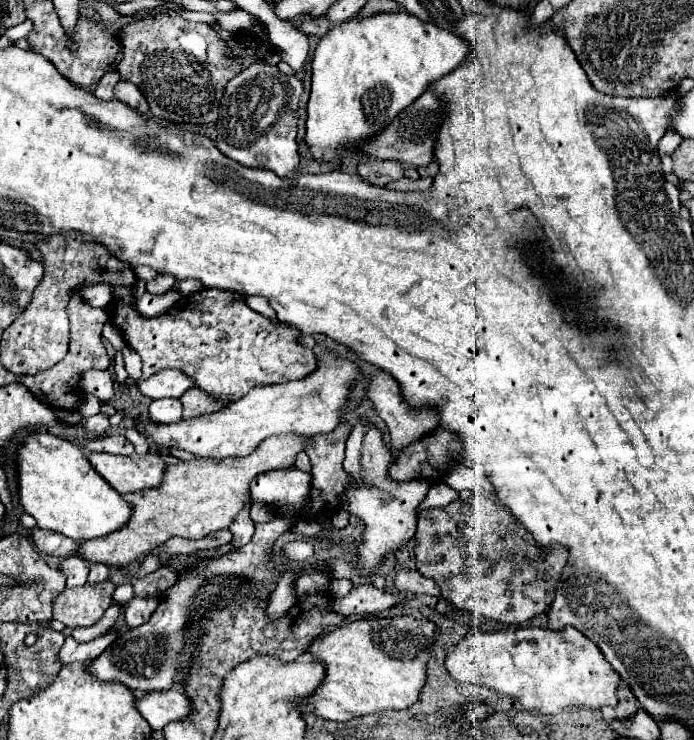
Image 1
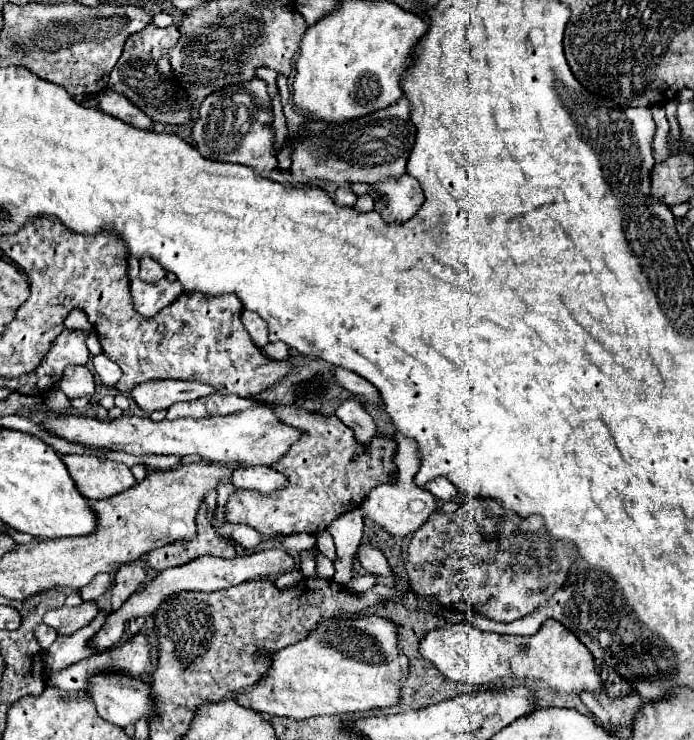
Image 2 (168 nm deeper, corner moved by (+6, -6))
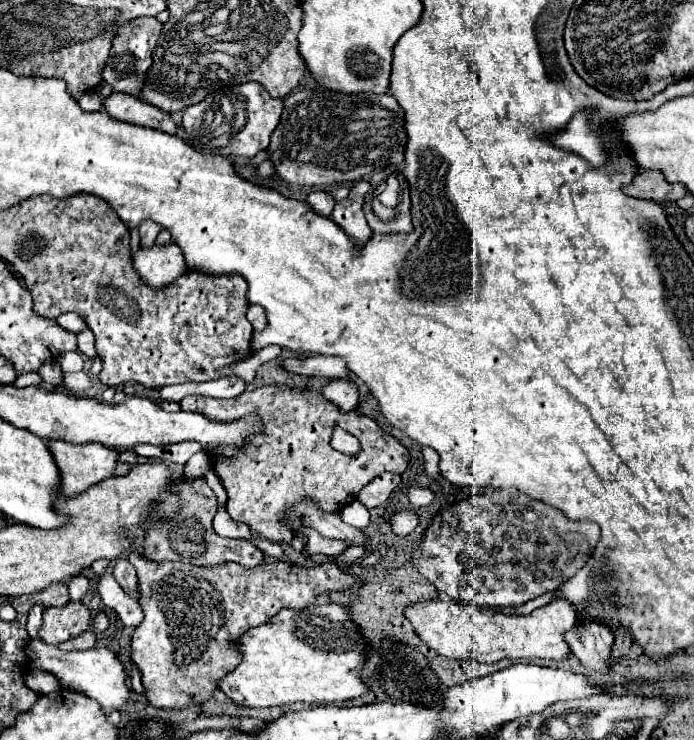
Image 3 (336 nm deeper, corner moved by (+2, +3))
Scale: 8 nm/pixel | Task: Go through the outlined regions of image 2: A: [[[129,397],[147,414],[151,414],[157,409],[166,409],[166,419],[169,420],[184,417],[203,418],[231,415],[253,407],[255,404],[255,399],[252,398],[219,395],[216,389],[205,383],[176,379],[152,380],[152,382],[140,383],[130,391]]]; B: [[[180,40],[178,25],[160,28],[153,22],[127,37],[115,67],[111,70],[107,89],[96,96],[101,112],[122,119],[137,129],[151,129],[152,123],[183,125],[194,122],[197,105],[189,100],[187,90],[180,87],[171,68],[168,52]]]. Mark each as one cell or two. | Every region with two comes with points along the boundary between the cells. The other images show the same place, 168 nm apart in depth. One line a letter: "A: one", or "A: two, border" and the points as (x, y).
A: two, border (216, 392), (199, 398), (179, 400), (166, 409)
B: two, border (107, 89), (122, 94), (152, 122)

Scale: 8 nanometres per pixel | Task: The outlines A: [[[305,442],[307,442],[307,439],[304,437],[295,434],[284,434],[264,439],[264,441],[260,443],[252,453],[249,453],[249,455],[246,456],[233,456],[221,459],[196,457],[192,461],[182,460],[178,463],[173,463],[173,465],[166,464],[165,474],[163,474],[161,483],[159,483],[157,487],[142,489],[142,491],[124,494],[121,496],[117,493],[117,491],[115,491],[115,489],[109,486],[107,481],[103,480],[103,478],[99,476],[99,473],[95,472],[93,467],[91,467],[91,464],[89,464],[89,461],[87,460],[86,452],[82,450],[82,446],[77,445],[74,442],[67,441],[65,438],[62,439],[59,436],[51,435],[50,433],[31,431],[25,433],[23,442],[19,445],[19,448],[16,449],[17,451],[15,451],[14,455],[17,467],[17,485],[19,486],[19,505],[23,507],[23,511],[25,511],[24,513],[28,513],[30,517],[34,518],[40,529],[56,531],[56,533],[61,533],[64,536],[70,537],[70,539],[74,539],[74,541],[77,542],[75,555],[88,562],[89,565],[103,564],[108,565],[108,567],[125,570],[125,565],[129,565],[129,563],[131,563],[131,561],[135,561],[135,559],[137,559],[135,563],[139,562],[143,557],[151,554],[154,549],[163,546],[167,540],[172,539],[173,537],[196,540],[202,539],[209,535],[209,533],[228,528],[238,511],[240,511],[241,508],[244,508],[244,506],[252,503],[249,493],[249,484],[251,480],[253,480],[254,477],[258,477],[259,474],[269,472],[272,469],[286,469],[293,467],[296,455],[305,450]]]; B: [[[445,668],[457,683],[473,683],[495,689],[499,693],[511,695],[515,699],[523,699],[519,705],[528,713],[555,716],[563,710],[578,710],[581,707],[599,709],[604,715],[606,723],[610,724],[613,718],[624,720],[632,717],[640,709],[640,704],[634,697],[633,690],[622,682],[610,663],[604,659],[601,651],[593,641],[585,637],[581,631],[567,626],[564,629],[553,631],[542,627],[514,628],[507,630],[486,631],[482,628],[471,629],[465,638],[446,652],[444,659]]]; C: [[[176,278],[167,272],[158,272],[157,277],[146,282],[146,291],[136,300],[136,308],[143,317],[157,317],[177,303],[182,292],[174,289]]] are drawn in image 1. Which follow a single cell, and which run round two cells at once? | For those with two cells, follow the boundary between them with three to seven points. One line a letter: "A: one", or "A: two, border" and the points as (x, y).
A: two, border (122, 495), (130, 506), (130, 514), (124, 525), (103, 536), (88, 538), (77, 544)
B: two, border (622, 683), (617, 687), (616, 691), (618, 702), (614, 706), (606, 705), (599, 709)
C: two, border (173, 288), (171, 287), (162, 293), (146, 290)

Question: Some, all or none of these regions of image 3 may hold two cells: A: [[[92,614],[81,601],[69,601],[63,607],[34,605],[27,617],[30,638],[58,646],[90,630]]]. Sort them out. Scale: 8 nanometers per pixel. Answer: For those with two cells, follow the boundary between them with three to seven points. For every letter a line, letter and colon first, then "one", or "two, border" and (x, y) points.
A: two, border (45, 607), (41, 613), (41, 622), (37, 630), (38, 637)

